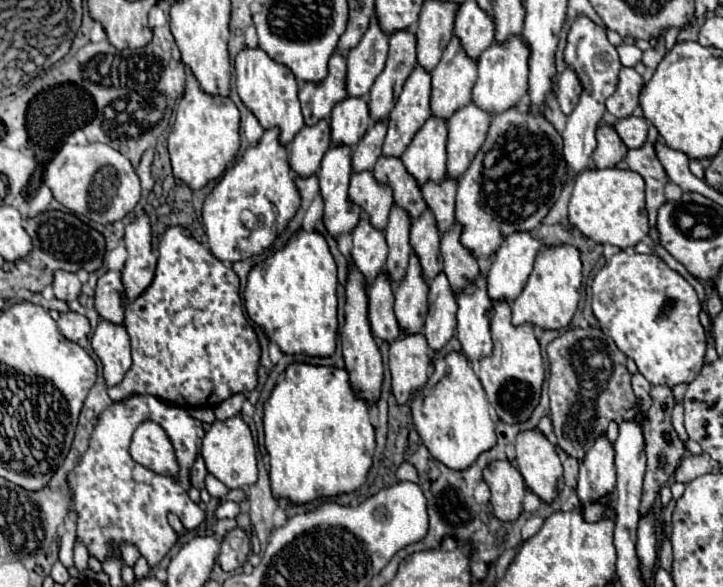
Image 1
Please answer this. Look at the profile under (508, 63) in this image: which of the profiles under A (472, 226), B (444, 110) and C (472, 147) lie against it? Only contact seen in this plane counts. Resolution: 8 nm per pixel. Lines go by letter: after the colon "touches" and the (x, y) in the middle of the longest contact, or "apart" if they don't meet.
A: touches (506, 109)
B: touches (476, 77)
C: touches (481, 107)

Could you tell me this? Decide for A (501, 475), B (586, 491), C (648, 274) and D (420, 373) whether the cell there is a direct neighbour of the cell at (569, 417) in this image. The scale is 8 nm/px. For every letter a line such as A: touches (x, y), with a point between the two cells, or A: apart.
A: apart
B: touches (592, 445)
C: touches (613, 341)
D: apart

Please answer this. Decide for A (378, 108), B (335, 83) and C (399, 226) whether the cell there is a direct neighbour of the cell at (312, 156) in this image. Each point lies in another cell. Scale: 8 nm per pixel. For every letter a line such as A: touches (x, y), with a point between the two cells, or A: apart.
A: apart
B: touches (316, 122)
C: apart

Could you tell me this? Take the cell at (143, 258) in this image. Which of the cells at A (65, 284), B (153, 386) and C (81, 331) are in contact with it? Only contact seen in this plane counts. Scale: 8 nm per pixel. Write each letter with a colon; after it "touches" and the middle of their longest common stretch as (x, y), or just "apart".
A: apart
B: touches (153, 276)
C: apart

